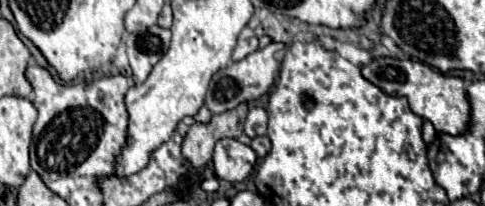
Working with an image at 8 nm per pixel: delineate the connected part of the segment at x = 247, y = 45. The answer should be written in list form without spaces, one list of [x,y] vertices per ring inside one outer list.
[[[251,37],[251,39],[239,39],[239,41],[237,41],[237,47],[235,47],[235,51],[233,51],[233,61],[239,61],[239,59],[247,57],[249,53],[257,51],[257,47],[259,47],[257,37]]]

